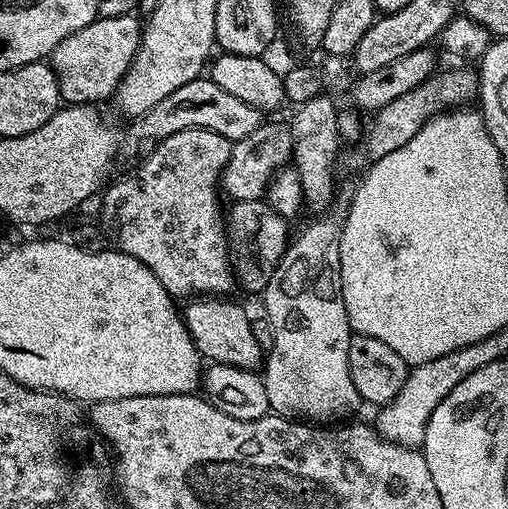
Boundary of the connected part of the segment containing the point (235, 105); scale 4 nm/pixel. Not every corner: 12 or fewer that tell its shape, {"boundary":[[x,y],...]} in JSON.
{"boundary":[[210,78],[185,82],[132,119],[121,152],[208,128],[234,142],[264,120]]}

